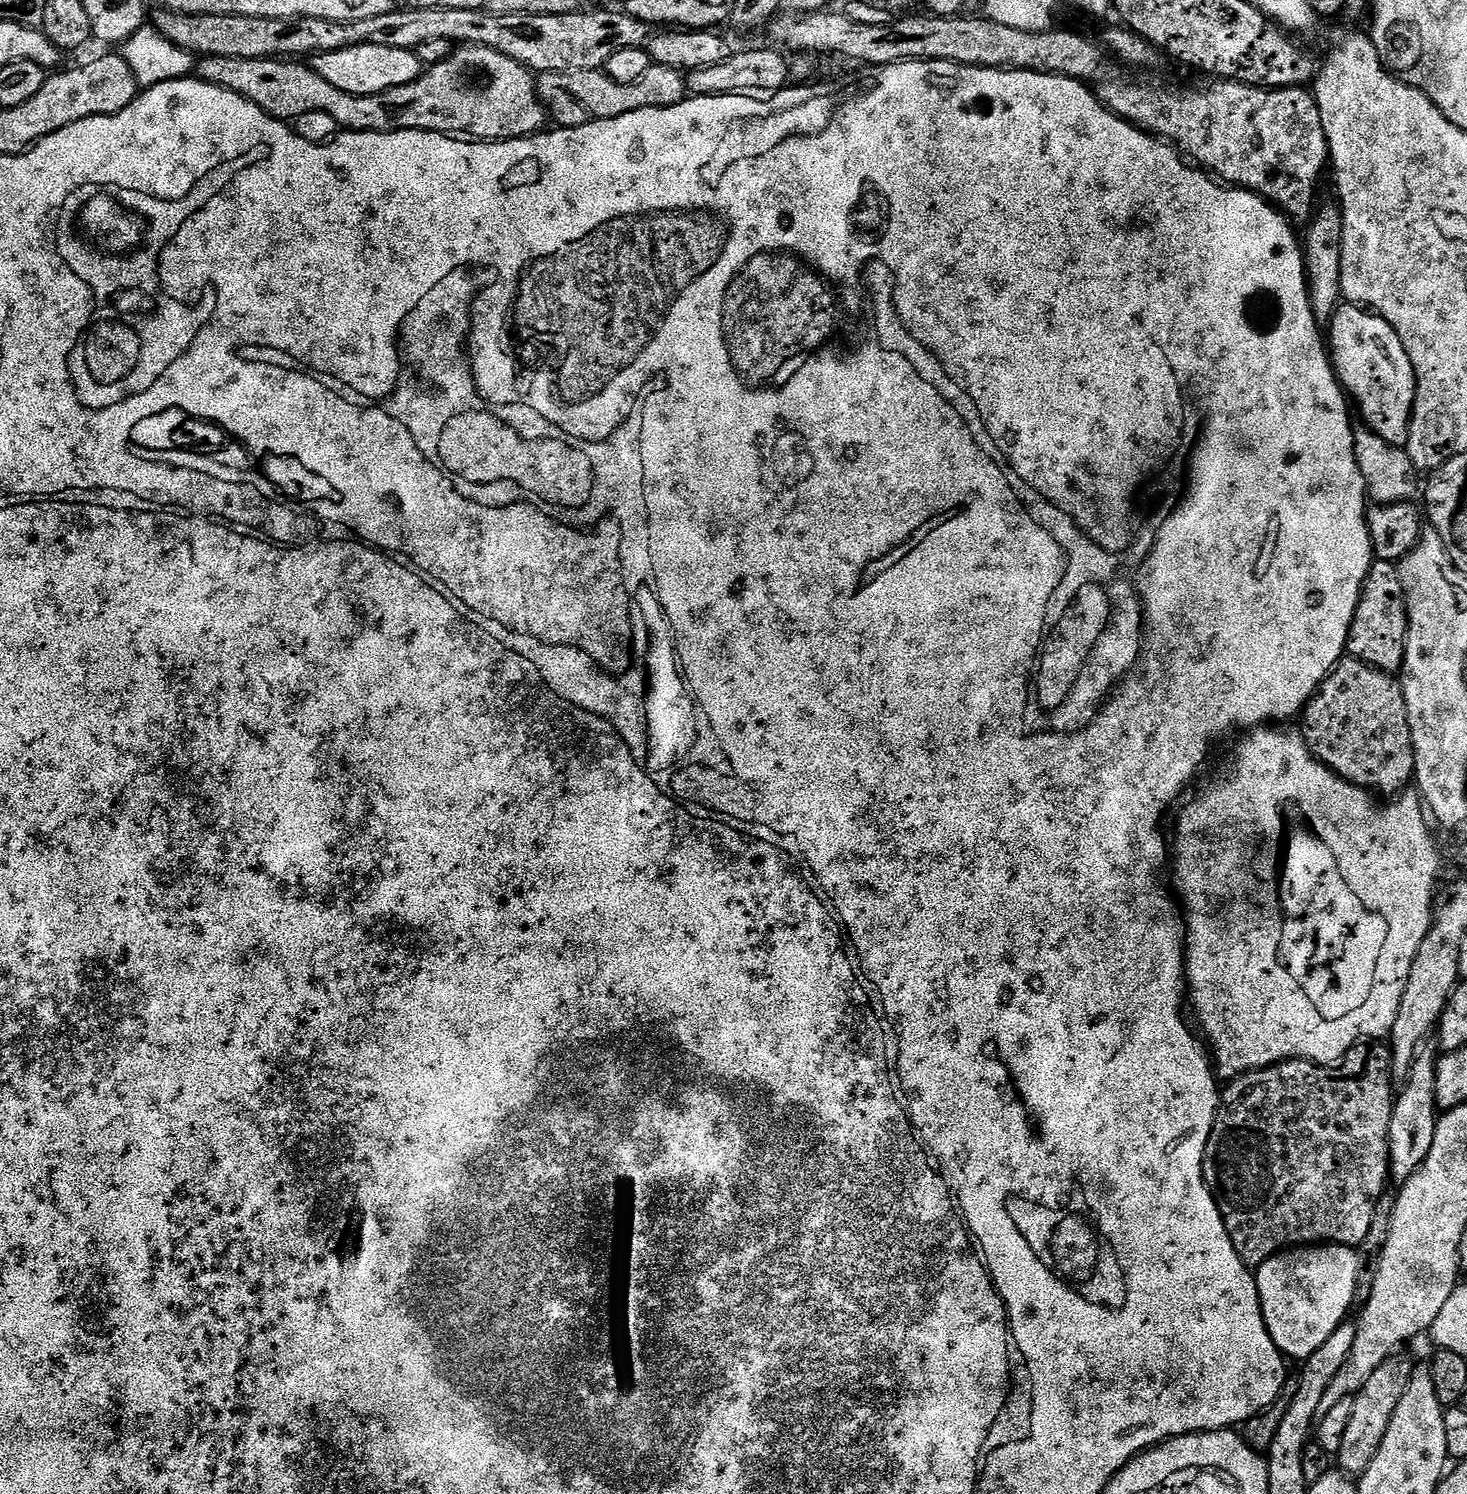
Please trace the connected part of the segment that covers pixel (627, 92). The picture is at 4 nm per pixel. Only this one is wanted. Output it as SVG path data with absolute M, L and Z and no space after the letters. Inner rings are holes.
M653 64L652 68L646 70L646 74L642 74L642 78L638 78L638 82L634 82L633 84L614 82L614 78L610 78L607 71L604 70L583 73L582 78L573 78L567 72L548 72L539 77L538 91L541 100L544 101L551 111L553 108L556 112L568 112L571 108L578 107L580 100L584 100L583 119L585 121L609 120L610 118L618 118L622 114L630 114L634 110L669 108L675 104L680 104L686 99L686 76L683 72L674 70L670 66L662 66L661 64Z

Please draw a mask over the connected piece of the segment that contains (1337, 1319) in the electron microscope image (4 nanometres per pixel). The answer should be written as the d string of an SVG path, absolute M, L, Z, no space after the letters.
M1313 1244L1311 1246L1297 1246L1289 1248L1282 1252L1277 1252L1271 1256L1266 1262L1262 1262L1259 1268L1255 1269L1254 1275L1256 1285L1258 1286L1258 1294L1260 1302L1264 1306L1264 1321L1268 1327L1270 1338L1275 1342L1276 1347L1280 1349L1285 1357L1293 1356L1296 1362L1303 1362L1307 1356L1314 1354L1314 1350L1318 1350L1318 1346L1322 1346L1322 1342L1326 1342L1326 1338L1330 1338L1330 1334L1334 1334L1334 1330L1344 1320L1349 1319L1352 1308L1352 1299L1356 1296L1356 1275L1360 1272L1360 1260L1356 1257L1358 1254L1356 1248L1347 1248L1344 1244Z

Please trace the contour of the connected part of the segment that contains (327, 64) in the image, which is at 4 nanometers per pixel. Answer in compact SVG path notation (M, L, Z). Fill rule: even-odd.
M350 46L337 52L318 52L311 57L310 67L326 82L346 90L346 94L369 96L382 94L391 88L406 86L422 75L422 65L413 50L390 50L390 46Z

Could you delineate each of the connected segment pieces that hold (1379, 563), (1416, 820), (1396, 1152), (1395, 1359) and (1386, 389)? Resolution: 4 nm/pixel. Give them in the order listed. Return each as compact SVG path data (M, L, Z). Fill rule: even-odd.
M1373 559L1360 591L1360 601L1354 610L1347 655L1384 672L1396 674L1404 667L1404 644L1407 641L1408 600L1404 597L1399 567L1385 560Z
M1261 726L1241 735L1244 737L1236 744L1228 773L1210 781L1181 810L1176 820L1176 837L1170 840L1170 876L1176 879L1174 892L1186 913L1186 996L1190 1008L1196 1011L1195 1023L1198 1028L1200 1023L1199 1031L1210 1045L1214 1071L1217 1077L1224 1079L1225 1076L1228 1082L1245 1072L1257 1072L1260 1068L1270 1068L1286 1060L1337 1064L1355 1044L1376 1042L1387 1037L1394 1026L1394 1018L1398 1018L1398 1002L1402 1002L1402 990L1406 990L1406 978L1410 978L1410 966L1414 966L1418 946L1422 946L1422 938L1426 938L1432 925L1434 901L1438 895L1436 879L1440 876L1440 848L1428 829L1430 820L1419 795L1405 790L1399 796L1381 802L1368 789L1343 780L1321 760L1315 760L1299 731L1283 732L1280 728L1283 727ZM1266 862L1272 862L1272 888L1253 882L1256 874L1265 872ZM1287 980L1302 1000L1291 1000L1280 989L1280 984Z
M1425 1046L1414 1058L1414 1066L1410 1066L1410 1074L1402 1081L1404 1088L1395 1093L1390 1114L1390 1134L1388 1135L1388 1170L1393 1181L1403 1182L1426 1162L1426 1154L1430 1154L1430 1146L1434 1144L1434 1130L1438 1119L1436 1095L1434 1094L1434 1078L1438 1052L1435 1047Z
M1393 1354L1382 1362L1374 1374L1370 1374L1366 1386L1358 1390L1352 1397L1354 1410L1350 1413L1350 1422L1346 1426L1346 1435L1342 1437L1340 1451L1335 1453L1339 1471L1359 1478L1374 1462L1374 1454L1378 1454L1378 1446L1382 1446L1382 1438L1386 1438L1386 1430L1390 1426L1390 1418L1394 1418L1394 1410L1398 1410L1398 1402L1402 1402L1402 1394L1406 1394L1406 1386L1414 1371L1414 1364L1403 1360L1403 1355Z
M1341 303L1328 325L1328 349L1332 367L1341 387L1362 414L1361 421L1388 445L1405 447L1409 438L1413 403L1416 401L1417 378L1413 363L1397 331L1380 315L1357 304Z

